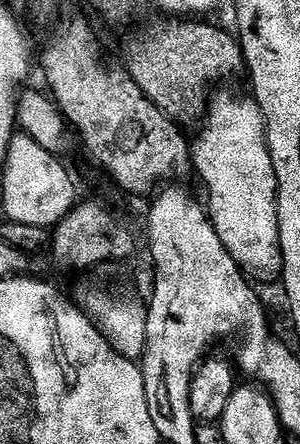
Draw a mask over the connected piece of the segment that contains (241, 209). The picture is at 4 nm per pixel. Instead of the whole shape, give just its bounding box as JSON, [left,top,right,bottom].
[191,92,284,283]

